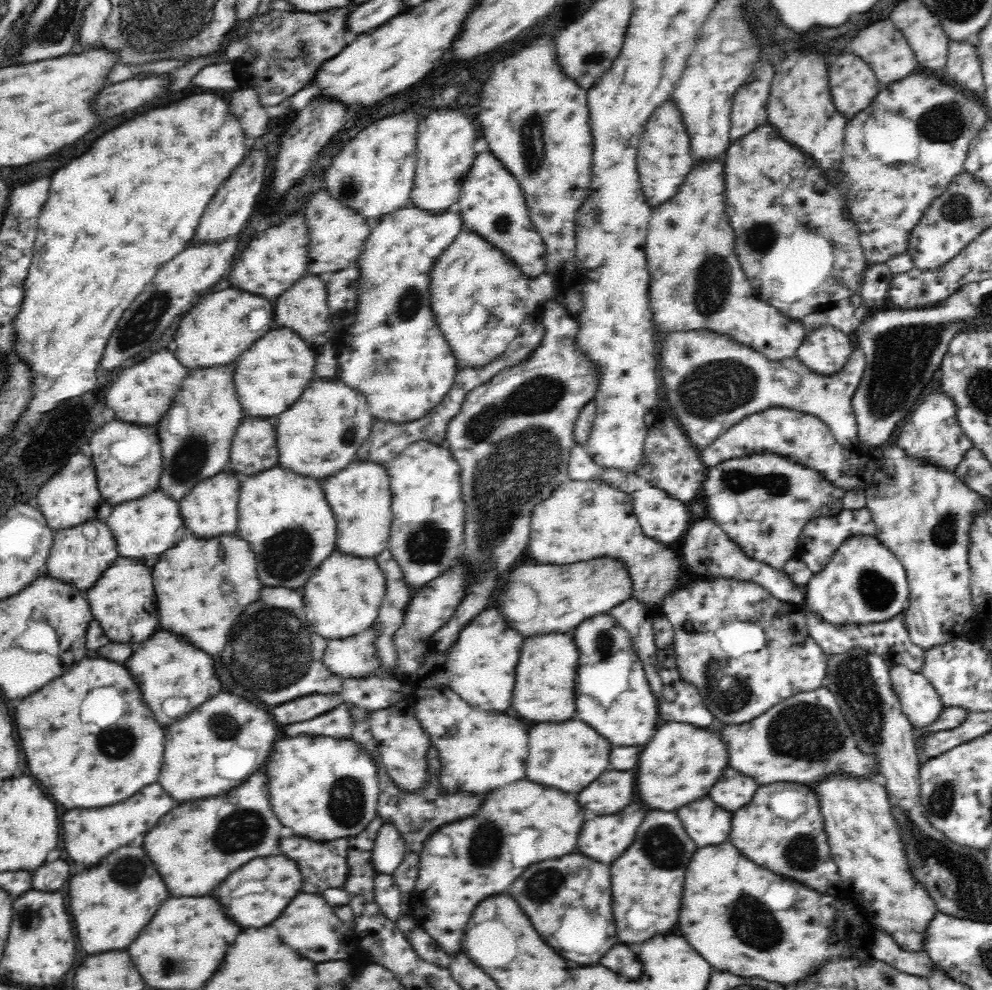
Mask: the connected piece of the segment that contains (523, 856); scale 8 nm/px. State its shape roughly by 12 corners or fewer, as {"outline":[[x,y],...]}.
{"outline":[[528,780],[421,854],[412,917],[449,955],[478,904],[576,852],[586,810]]}

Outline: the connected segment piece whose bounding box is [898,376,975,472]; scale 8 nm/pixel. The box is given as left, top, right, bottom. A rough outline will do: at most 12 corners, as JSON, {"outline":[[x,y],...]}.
{"outline":[[939,376],[898,443],[955,472],[973,441]]}

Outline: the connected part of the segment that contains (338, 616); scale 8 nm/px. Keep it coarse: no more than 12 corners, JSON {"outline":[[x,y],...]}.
{"outline":[[336,550],[302,587],[327,641],[373,626],[386,592],[374,558]]}

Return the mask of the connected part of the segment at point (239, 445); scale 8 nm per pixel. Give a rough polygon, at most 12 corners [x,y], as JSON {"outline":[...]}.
{"outline":[[245,416],[228,469],[250,476],[279,464],[274,426]]}

